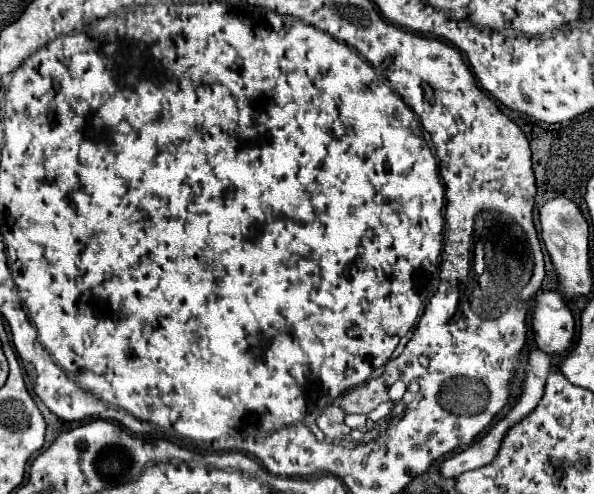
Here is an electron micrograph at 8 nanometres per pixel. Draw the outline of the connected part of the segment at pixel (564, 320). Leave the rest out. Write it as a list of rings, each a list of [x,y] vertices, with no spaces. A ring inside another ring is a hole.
[[[556,290],[536,296],[532,328],[538,348],[548,356],[570,350],[574,340],[574,318]]]

